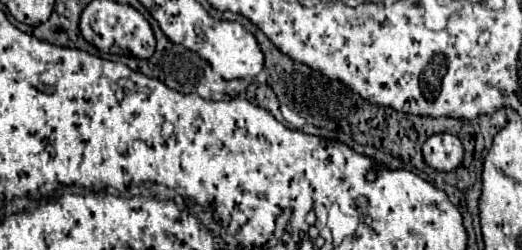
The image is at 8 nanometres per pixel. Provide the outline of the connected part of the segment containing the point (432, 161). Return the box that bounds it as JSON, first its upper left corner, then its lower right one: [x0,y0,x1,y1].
[422,134,462,172]

